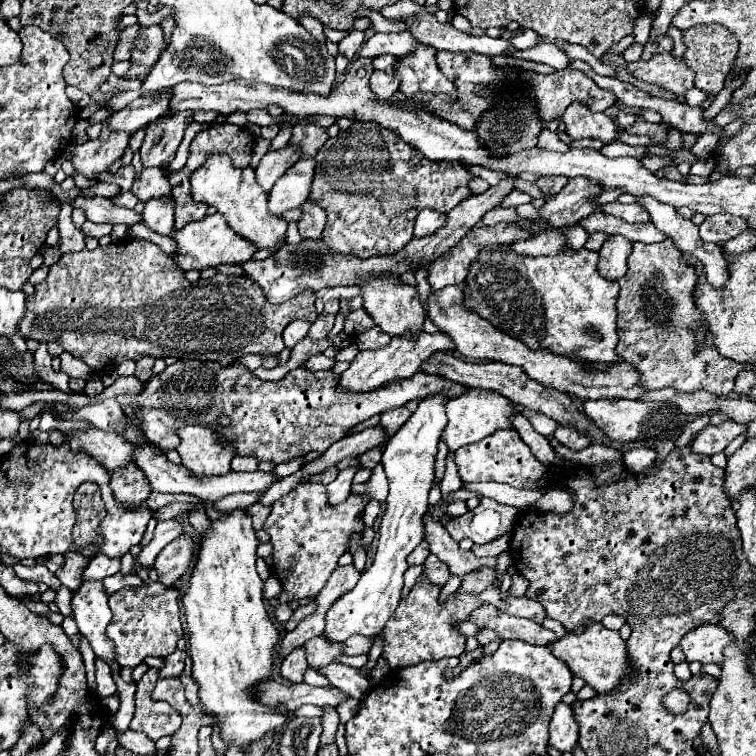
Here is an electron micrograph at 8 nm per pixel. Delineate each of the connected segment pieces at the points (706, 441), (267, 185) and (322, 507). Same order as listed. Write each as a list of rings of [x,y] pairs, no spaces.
[[[724,421],[720,425],[706,425],[694,439],[692,447],[694,447],[694,453],[702,453],[702,455],[708,455],[712,457],[714,453],[720,453],[726,449],[726,445],[738,437],[746,433],[746,425],[740,425],[740,423],[734,423],[734,421]]]
[[[286,145],[286,147],[282,147],[282,149],[278,149],[278,151],[270,149],[270,151],[262,157],[262,161],[260,161],[258,169],[256,169],[258,185],[260,185],[264,191],[270,191],[272,185],[286,173],[286,169],[288,169],[290,165],[294,165],[298,159],[300,159],[300,147],[298,147],[298,145],[290,145],[290,147]]]
[[[302,483],[290,491],[290,495],[284,495],[272,505],[272,513],[264,523],[264,531],[270,535],[272,543],[272,573],[282,583],[282,591],[276,597],[278,607],[274,607],[274,615],[280,623],[290,619],[290,601],[316,597],[326,585],[328,577],[338,567],[338,559],[346,553],[352,535],[364,531],[362,513],[368,501],[370,499],[360,495],[350,495],[346,501],[330,505],[324,485]]]

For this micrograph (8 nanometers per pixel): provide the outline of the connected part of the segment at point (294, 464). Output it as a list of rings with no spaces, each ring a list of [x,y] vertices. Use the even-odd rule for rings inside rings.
[[[300,456],[293,460],[277,464],[276,465],[276,475],[279,478],[284,478],[290,476],[301,469],[301,467],[305,464],[303,461],[304,456]]]

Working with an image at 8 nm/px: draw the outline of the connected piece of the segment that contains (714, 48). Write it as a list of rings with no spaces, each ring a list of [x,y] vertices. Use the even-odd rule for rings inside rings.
[[[694,25],[682,33],[682,39],[686,45],[684,61],[696,73],[694,85],[706,93],[718,95],[724,87],[724,79],[728,71],[734,67],[734,59],[740,47],[738,39],[730,31],[726,31],[726,27],[720,27],[720,25]]]

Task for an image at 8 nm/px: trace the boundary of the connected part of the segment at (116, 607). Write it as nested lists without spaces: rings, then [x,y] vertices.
[[[146,581],[144,587],[124,587],[110,595],[112,621],[106,635],[114,641],[114,659],[120,667],[136,667],[144,657],[166,657],[176,651],[178,639],[184,635],[180,623],[180,593],[176,589],[166,591],[154,581]]]

